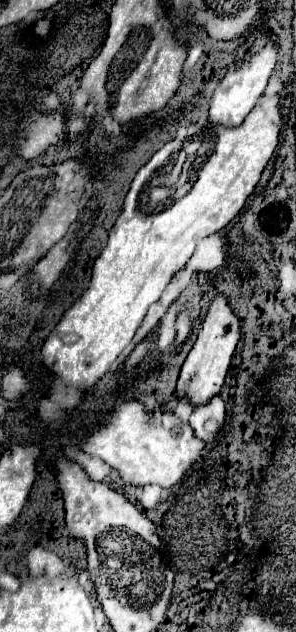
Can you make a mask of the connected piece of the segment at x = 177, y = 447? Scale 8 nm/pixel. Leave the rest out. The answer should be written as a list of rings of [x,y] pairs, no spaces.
[[[122,400],[106,418],[106,424],[84,440],[82,450],[104,460],[130,486],[142,488],[154,482],[162,488],[172,488],[184,478],[192,464],[202,458],[206,444],[194,436],[190,424],[184,424],[172,412],[162,416],[160,426],[154,426],[152,422],[152,412],[138,400]]]

